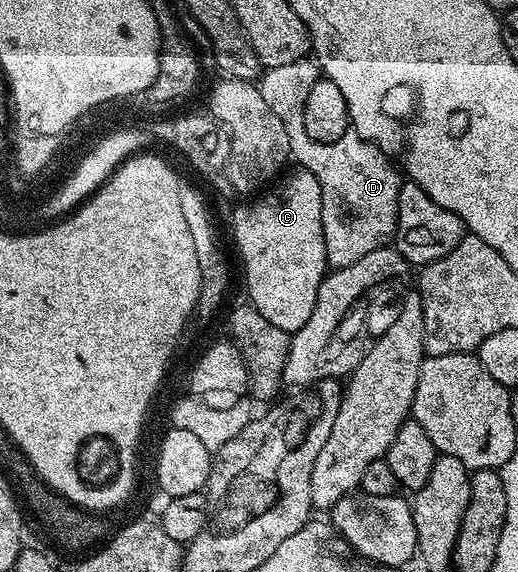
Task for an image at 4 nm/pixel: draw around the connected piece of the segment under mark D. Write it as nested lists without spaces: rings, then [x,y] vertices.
[[[307,58],[287,62],[285,66],[272,66],[265,69],[257,81],[257,85],[264,102],[268,102],[269,108],[276,113],[276,118],[280,118],[280,122],[284,122],[284,130],[288,130],[291,157],[295,161],[299,160],[302,163],[299,165],[305,171],[313,174],[316,182],[320,182],[326,263],[331,269],[337,270],[344,266],[352,266],[352,262],[360,262],[360,258],[364,258],[364,254],[372,254],[372,250],[391,243],[396,230],[398,199],[404,180],[391,157],[387,156],[385,152],[381,152],[375,144],[360,138],[353,130],[345,132],[331,144],[316,142],[312,138],[308,138],[308,134],[304,130],[304,102],[319,78],[320,69],[317,59]]]

